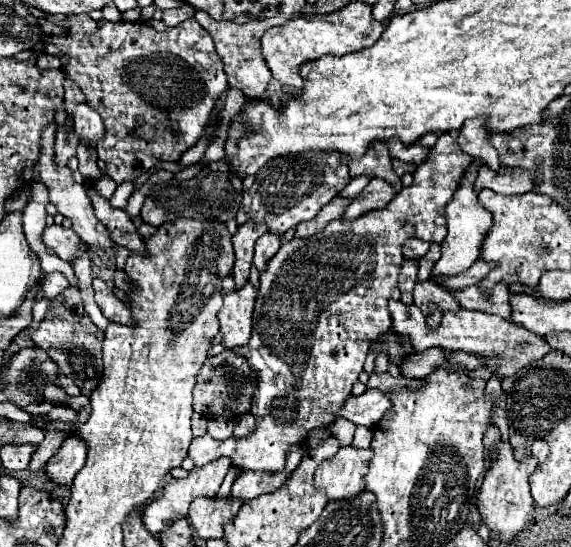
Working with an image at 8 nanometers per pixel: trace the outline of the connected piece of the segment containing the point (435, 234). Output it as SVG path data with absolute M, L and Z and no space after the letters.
M442 133L432 147L432 153L428 153L428 159L412 173L412 185L402 189L384 209L368 211L354 221L334 219L320 233L310 235L308 239L292 239L280 247L280 251L260 273L252 337L244 347L236 349L236 353L248 359L252 369L258 369L258 385L252 397L256 431L246 439L230 437L226 441L216 441L210 435L192 439L188 455L198 467L228 455L232 465L236 465L240 471L258 469L278 473L284 469L286 453L292 445L306 439L308 431L316 427L328 427L334 421L334 413L344 405L354 381L364 371L364 359L370 351L370 345L392 325L388 301L392 297L400 299L398 271L404 261L402 245L408 239L422 239L428 243L444 241L444 209L470 161L472 157L460 149L456 139L448 133Z

